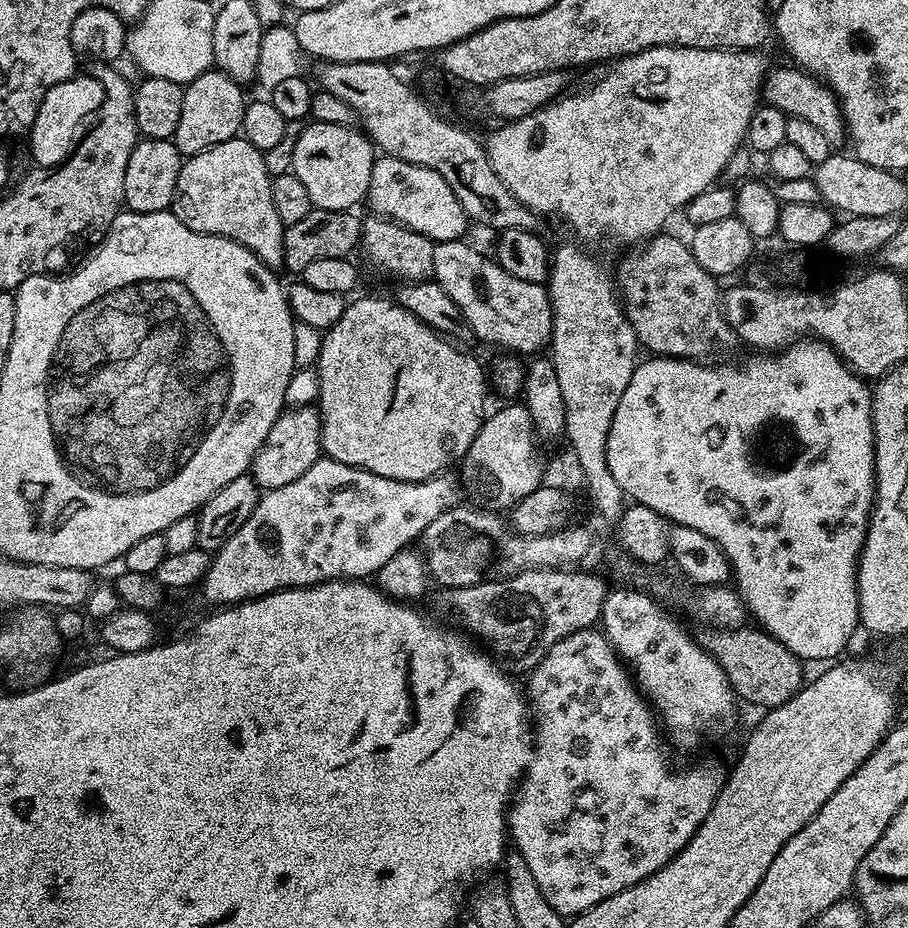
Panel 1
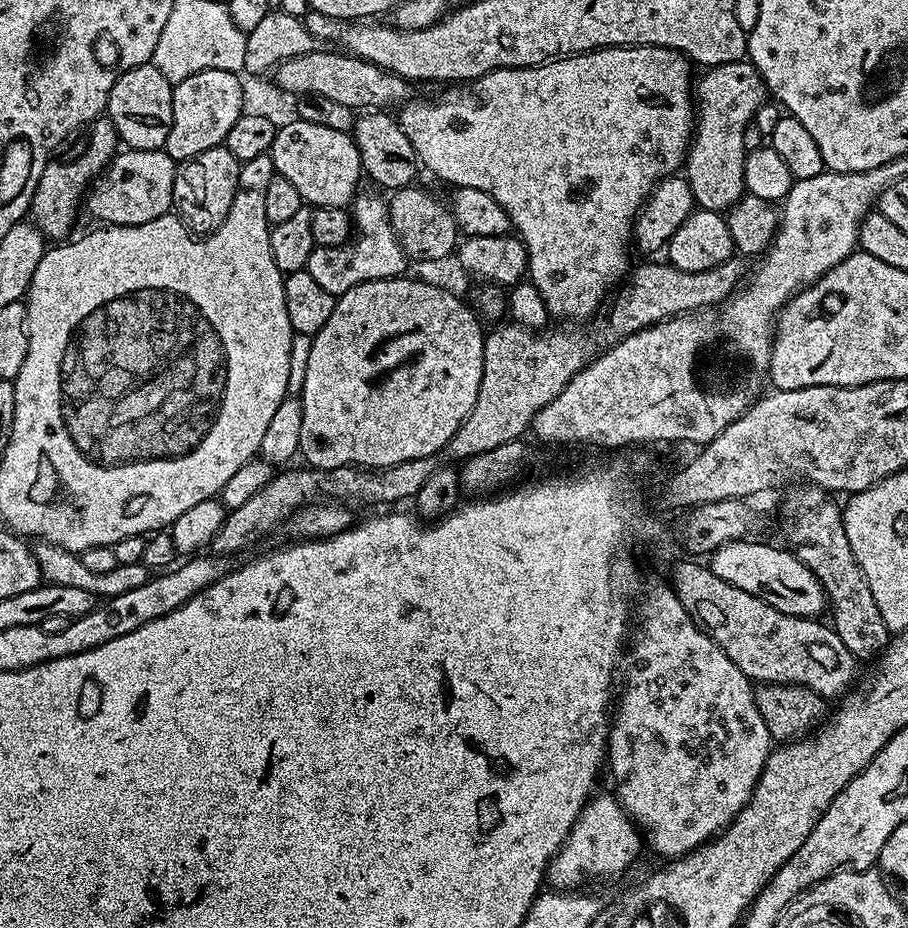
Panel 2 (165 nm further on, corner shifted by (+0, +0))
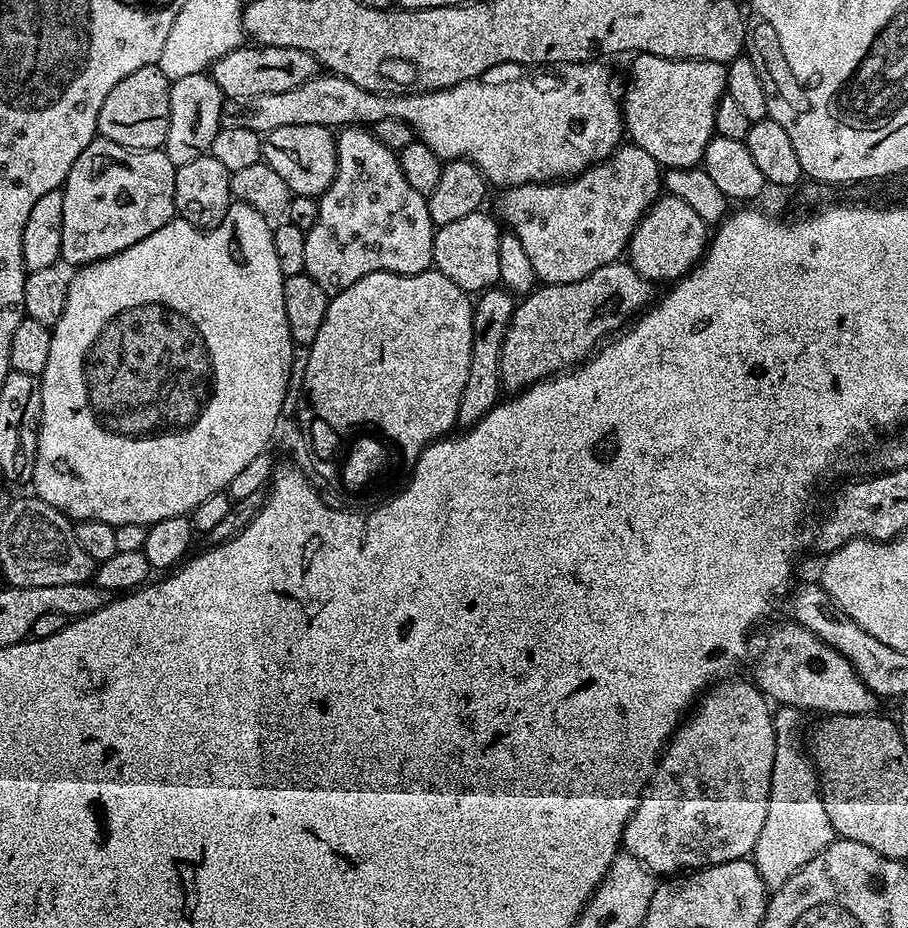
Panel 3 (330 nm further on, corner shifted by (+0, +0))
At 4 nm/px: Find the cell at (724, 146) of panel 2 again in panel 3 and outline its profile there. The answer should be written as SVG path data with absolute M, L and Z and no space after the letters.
M645 52L633 55L631 60L632 77L629 78L628 85L624 88L624 96L622 92L622 124L626 129L627 139L631 141L631 143L639 146L642 150L646 150L646 154L650 154L650 158L654 158L654 162L658 162L661 169L697 167L697 165L703 161L706 146L712 141L716 131L716 127L714 126L714 112L718 106L718 102L728 90L727 67L718 62L710 62L709 60L671 60L670 58L662 58L654 54L646 54Z

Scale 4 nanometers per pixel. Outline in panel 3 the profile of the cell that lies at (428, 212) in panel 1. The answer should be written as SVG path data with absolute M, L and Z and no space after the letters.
M624 142L608 159L578 176L543 184L517 184L501 192L504 193L500 196L499 219L505 225L508 223L510 232L522 242L537 281L544 284L578 282L598 267L619 261L627 253L628 243L640 220L662 195L662 169L646 150Z

